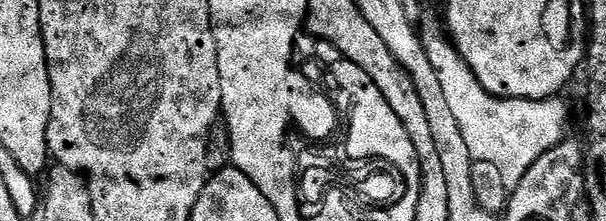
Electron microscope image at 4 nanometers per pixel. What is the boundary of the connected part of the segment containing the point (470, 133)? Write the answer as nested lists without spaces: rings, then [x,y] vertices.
[[[428,20],[419,28],[421,45],[427,50],[427,58],[431,58],[431,66],[435,66],[435,74],[439,74],[443,94],[451,105],[451,114],[455,114],[455,122],[459,122],[459,130],[463,134],[463,142],[467,142],[469,155],[474,161],[495,162],[495,166],[499,166],[499,171],[503,173],[506,190],[517,188],[523,174],[531,170],[535,161],[547,154],[547,150],[551,150],[566,135],[565,119],[569,112],[564,102],[561,98],[511,100],[483,90],[475,74],[453,47],[442,25],[438,21],[437,25],[435,21]]]

